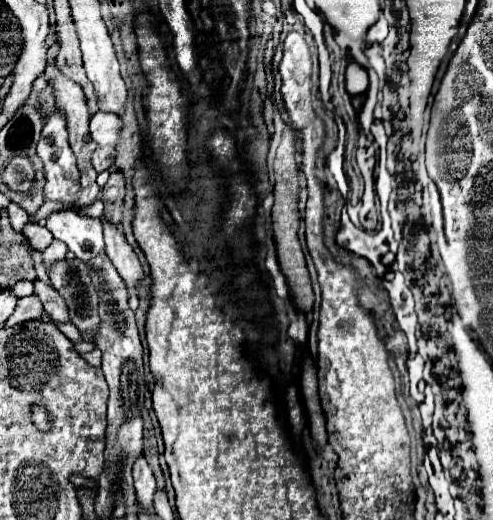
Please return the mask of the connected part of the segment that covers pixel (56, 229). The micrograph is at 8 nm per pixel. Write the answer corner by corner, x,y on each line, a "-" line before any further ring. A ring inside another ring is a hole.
64,210
50,214
46,228
56,240
62,240
78,260
90,262
104,252
102,222
98,218
84,218
76,210

